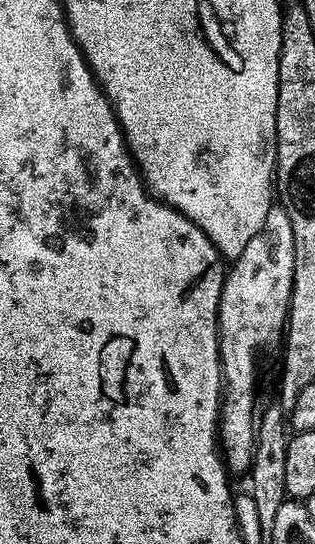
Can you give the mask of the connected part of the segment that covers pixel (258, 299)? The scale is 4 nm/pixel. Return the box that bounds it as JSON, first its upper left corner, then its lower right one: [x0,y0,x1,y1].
[218,204,296,475]

